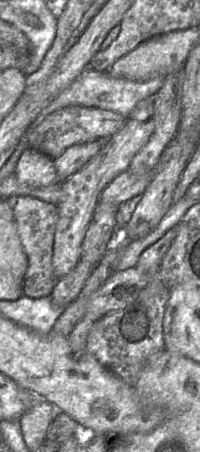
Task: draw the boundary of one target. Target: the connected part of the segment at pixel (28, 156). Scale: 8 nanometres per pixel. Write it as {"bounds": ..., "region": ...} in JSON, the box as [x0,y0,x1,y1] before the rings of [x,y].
{"bounds":[16,148,58,188],"region":[[[27,148],[21,155],[16,167],[16,177],[20,183],[35,188],[58,183],[54,159],[34,148]]]}

